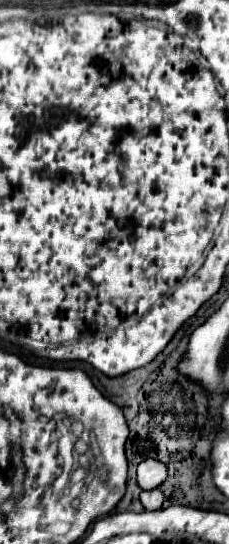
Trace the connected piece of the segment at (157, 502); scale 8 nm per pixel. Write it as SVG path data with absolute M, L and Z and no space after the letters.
M151 489L151 491L143 491L141 493L141 503L147 511L155 511L155 509L161 509L163 507L163 493L159 489Z

